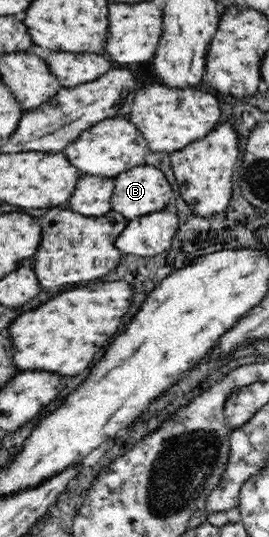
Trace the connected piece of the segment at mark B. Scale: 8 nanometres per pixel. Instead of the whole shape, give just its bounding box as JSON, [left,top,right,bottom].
[110,163,173,220]

